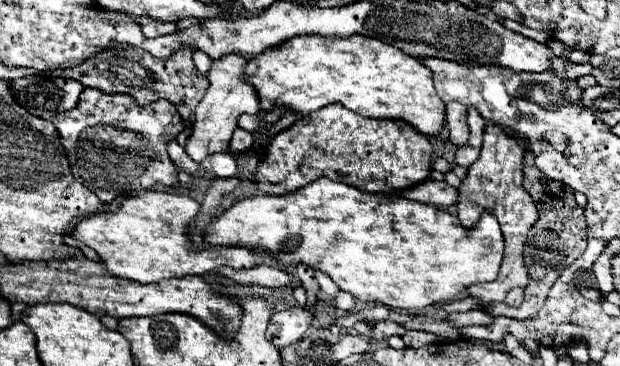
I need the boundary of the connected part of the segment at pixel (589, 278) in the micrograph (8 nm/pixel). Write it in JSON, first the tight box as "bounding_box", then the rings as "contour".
{"bounding_box":[574,270,600,300],"contour":[[[578,270],[574,274],[574,284],[578,288],[578,292],[588,298],[588,300],[600,300],[600,290],[598,290],[598,282],[592,270]]]}

